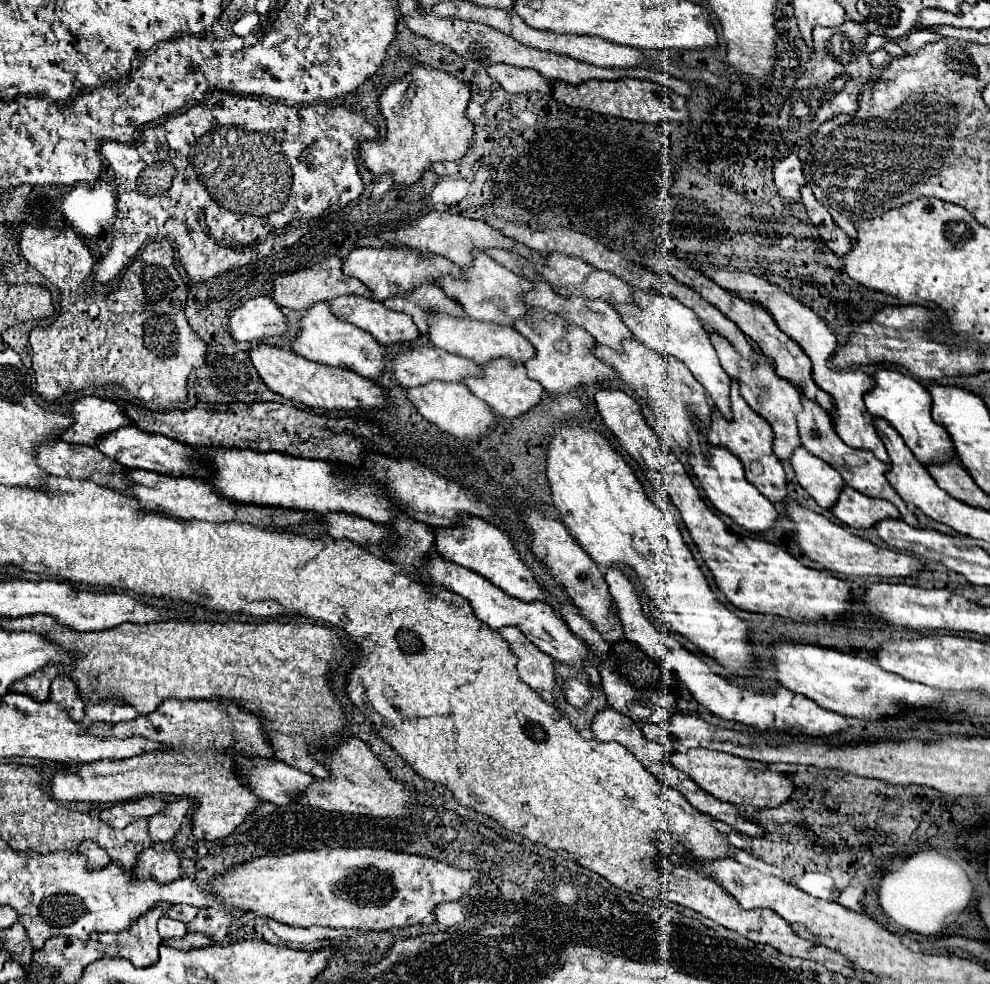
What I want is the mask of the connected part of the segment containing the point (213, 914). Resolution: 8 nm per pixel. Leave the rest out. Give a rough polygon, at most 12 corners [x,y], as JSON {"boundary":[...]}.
{"boundary":[[199,909],[187,929],[217,943],[227,937],[233,915],[227,909]]}

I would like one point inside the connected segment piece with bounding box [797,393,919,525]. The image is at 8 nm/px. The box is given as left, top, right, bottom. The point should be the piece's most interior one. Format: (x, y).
(858, 467)

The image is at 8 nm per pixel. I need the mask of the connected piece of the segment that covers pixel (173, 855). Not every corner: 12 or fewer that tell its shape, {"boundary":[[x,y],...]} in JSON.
{"boundary":[[169,845],[137,857],[135,875],[161,883],[181,877],[181,857]]}

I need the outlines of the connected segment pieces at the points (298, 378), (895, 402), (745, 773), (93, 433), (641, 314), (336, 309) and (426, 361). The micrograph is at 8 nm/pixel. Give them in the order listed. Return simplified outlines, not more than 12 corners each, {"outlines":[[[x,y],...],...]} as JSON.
{"outlines":[[[265,343],[249,359],[287,399],[327,411],[385,407],[349,369]],[[875,371],[865,393],[921,463],[955,457],[931,419],[931,395],[899,371]],[[707,749],[671,763],[733,805],[779,807],[795,791],[767,763]],[[99,397],[71,403],[73,425],[59,439],[93,445],[129,425],[117,403]],[[633,289],[613,305],[645,347],[677,357],[729,417],[729,375],[699,317]],[[369,297],[329,301],[335,317],[371,333],[377,343],[419,335],[407,313]],[[435,347],[393,357],[401,387],[463,381],[481,367]]]}

